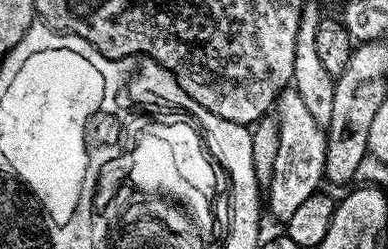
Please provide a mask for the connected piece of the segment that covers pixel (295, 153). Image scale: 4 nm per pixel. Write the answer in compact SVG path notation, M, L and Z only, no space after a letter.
M293 89L280 92L276 100L276 114L280 121L280 149L276 153L276 167L268 188L268 211L279 221L296 213L298 206L323 186L326 173L326 132L308 113L300 93Z

